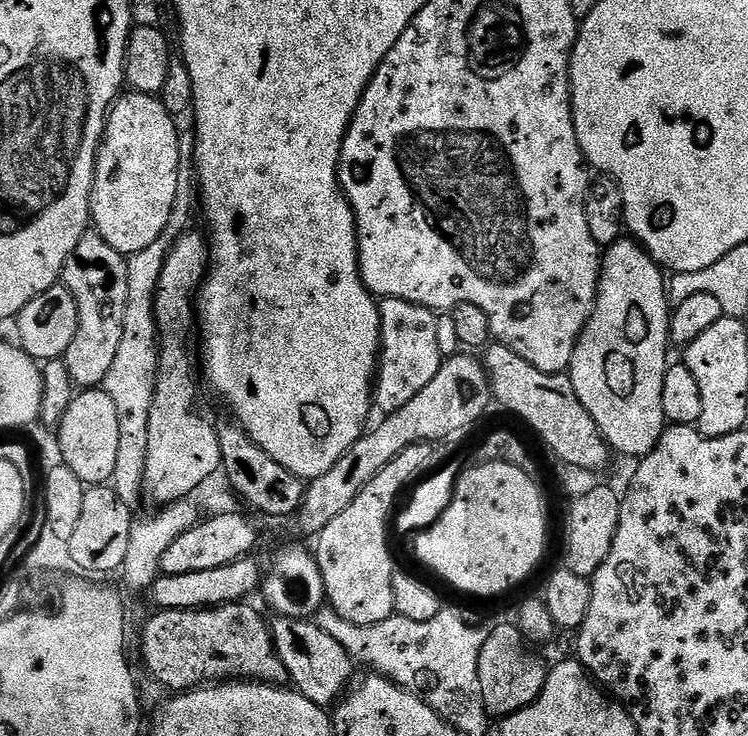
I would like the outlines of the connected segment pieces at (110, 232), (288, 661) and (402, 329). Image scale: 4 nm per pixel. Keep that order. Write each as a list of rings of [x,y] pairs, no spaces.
[[[131,90],[125,91],[123,95],[117,99],[116,103],[112,105],[108,114],[108,123],[104,126],[104,139],[100,146],[100,151],[96,158],[96,177],[92,183],[92,210],[90,213],[91,223],[94,225],[95,231],[102,234],[102,238],[106,238],[106,242],[110,242],[110,246],[114,246],[114,250],[118,250],[125,258],[138,254],[138,250],[146,250],[146,246],[150,246],[158,239],[158,234],[162,234],[162,229],[166,227],[166,222],[170,222],[170,210],[174,210],[174,194],[178,194],[178,170],[179,170],[179,142],[178,130],[175,128],[174,116],[168,112],[167,106],[164,105],[162,99],[155,95],[146,92],[134,92]]]
[[[276,616],[270,627],[273,649],[286,666],[291,687],[322,709],[335,705],[341,693],[349,687],[348,679],[354,667],[351,654],[311,619],[295,620],[289,616]]]
[[[393,296],[381,299],[379,301],[378,307],[380,309],[380,351],[378,353],[378,367],[374,373],[374,404],[378,409],[381,408],[381,413],[387,414],[389,412],[396,412],[402,406],[406,406],[406,402],[410,402],[410,398],[414,398],[414,394],[418,394],[422,390],[426,390],[426,386],[430,386],[430,382],[434,382],[434,374],[438,374],[438,370],[440,369],[440,365],[442,363],[442,355],[440,356],[440,324],[436,321],[437,313],[430,308],[424,308],[420,304],[411,304],[410,302],[406,302],[405,300],[399,300],[398,298],[394,298]]]

